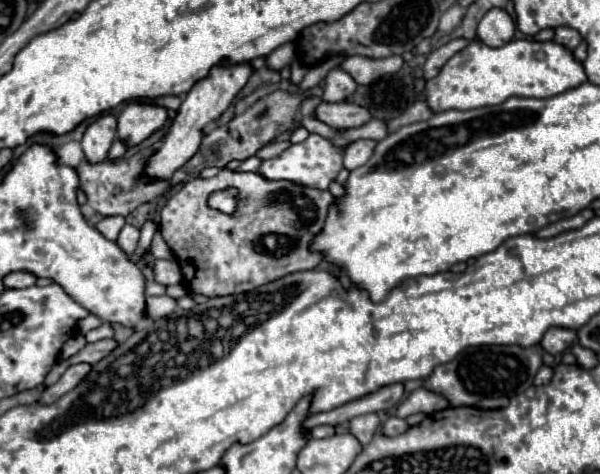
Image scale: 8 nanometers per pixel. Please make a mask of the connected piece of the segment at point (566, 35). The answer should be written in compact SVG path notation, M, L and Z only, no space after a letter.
M560 26L560 28L556 28L556 36L554 36L554 40L556 40L556 42L562 42L566 48L574 50L574 48L582 42L582 36L580 36L580 32L574 30L574 28Z

